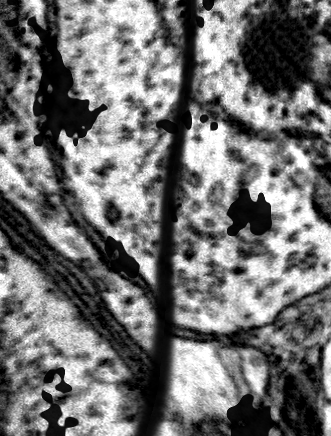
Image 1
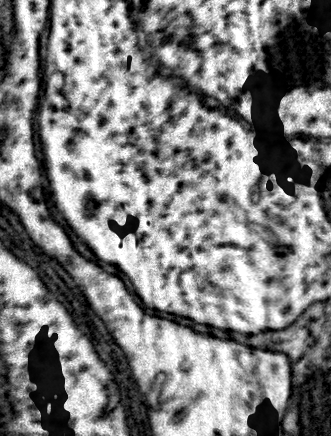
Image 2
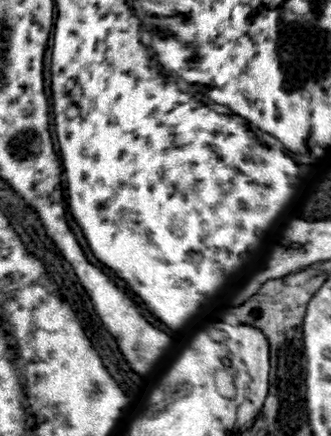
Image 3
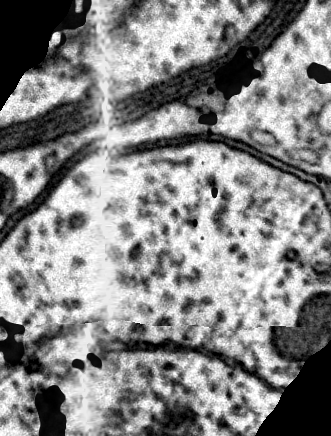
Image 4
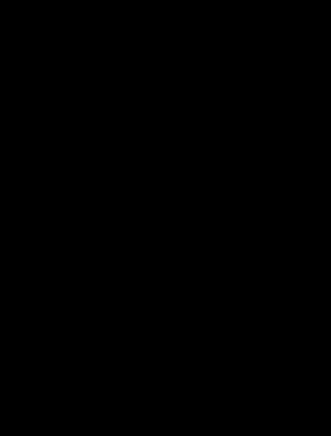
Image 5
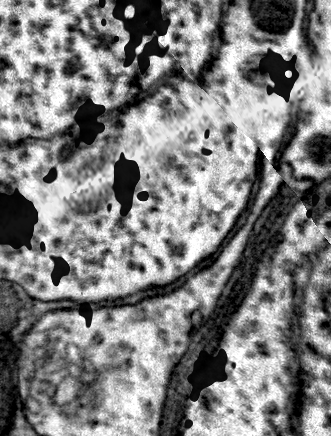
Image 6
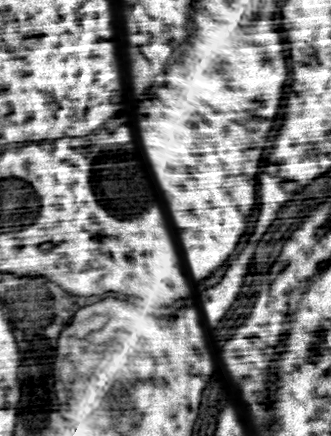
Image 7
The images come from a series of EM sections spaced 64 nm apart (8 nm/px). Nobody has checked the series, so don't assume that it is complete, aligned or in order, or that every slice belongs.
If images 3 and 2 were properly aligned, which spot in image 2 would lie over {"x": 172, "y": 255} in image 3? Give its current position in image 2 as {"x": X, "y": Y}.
{"x": 151, "y": 237}

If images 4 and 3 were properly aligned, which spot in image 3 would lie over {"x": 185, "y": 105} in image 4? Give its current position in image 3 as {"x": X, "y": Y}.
{"x": 128, "y": 341}

